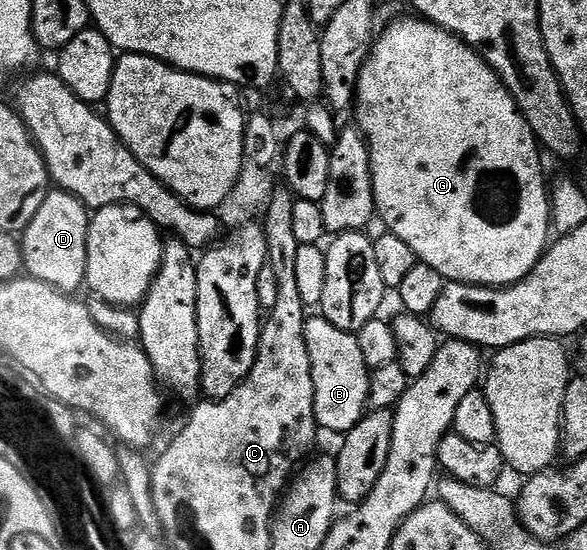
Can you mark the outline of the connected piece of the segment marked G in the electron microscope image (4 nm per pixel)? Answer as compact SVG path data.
M421 17L413 18L398 19L395 23L388 24L383 31L381 28L362 67L356 88L356 126L366 136L366 144L370 147L376 214L384 219L389 234L400 237L400 241L405 241L412 248L417 262L432 265L432 269L436 269L436 273L440 273L443 280L471 283L477 287L511 287L529 275L530 270L540 262L542 252L546 250L552 235L548 179L546 183L545 177L542 176L542 159L538 156L540 144L498 74L465 41L456 38L443 27L437 27L435 23Z

